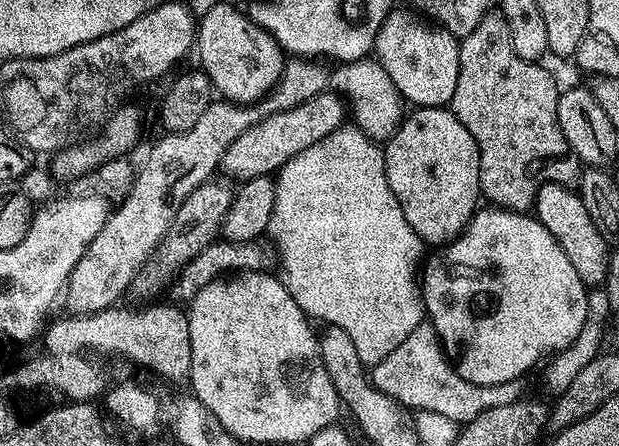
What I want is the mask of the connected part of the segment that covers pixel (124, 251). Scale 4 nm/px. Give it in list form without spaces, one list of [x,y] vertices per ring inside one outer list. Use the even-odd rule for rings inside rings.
[[[309,56],[290,57],[277,85],[260,102],[238,104],[214,100],[209,103],[207,112],[199,116],[199,121],[192,128],[187,128],[187,132],[165,132],[160,135],[162,138],[150,148],[145,163],[136,171],[128,187],[129,195],[122,200],[118,210],[116,207],[110,213],[107,224],[99,228],[99,236],[91,240],[87,252],[83,252],[79,264],[75,264],[71,272],[63,291],[63,302],[73,309],[70,311],[74,315],[94,314],[120,303],[117,301],[121,293],[124,295],[128,291],[142,263],[153,254],[167,228],[171,228],[171,220],[175,220],[179,204],[183,204],[195,188],[218,173],[223,152],[235,136],[243,136],[247,128],[275,112],[287,112],[287,108],[295,108],[330,89],[330,67],[320,64],[325,65]]]

